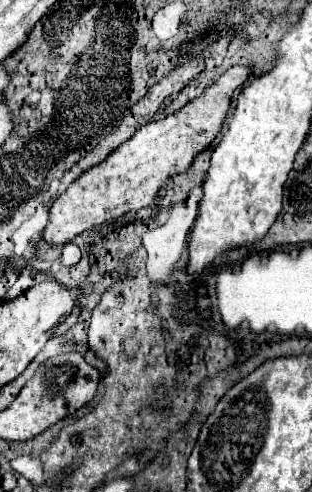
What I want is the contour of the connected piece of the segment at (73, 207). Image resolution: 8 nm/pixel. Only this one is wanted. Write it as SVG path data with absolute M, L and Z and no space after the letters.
M230 67L184 109L168 115L162 121L140 127L134 137L130 137L130 141L118 145L118 149L114 149L114 153L110 153L102 163L86 169L86 173L72 181L72 185L52 201L48 209L48 225L42 231L42 239L52 247L64 245L82 231L94 229L108 219L154 203L160 185L170 175L186 171L192 165L194 157L214 141L230 109L232 93L242 83L246 83L248 75L248 67Z

